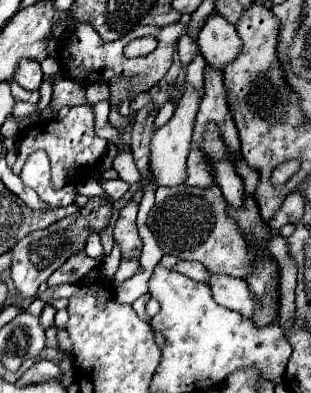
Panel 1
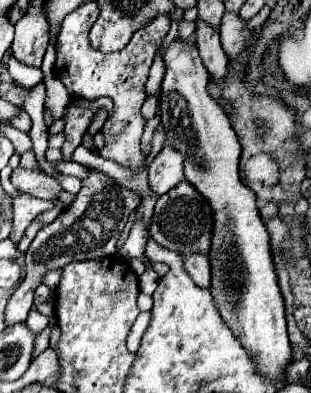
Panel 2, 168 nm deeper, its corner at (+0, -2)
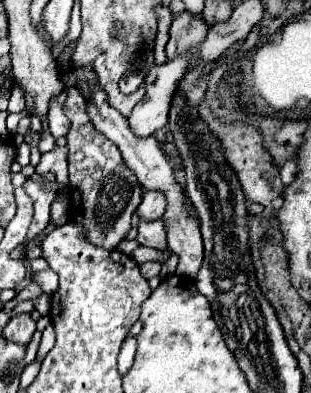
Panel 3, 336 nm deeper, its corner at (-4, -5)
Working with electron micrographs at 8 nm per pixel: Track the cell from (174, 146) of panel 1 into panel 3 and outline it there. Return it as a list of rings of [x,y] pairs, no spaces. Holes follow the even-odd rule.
[[[149,190],[143,194],[143,200],[137,208],[137,214],[145,220],[153,220],[153,218],[161,218],[165,214],[165,194],[157,192],[157,190]]]

